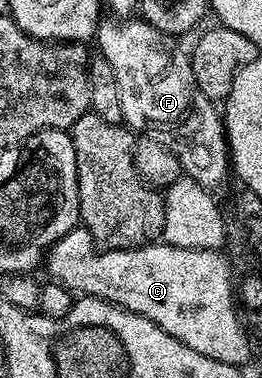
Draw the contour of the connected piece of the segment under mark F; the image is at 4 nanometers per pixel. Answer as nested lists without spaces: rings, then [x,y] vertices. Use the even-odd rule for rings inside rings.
[[[114,16],[106,17],[99,23],[99,27],[96,30],[95,44],[98,44],[100,55],[109,61],[109,64],[113,67],[113,74],[117,81],[117,92],[121,92],[121,116],[123,122],[136,135],[146,136],[148,139],[155,141],[157,144],[164,146],[169,152],[176,157],[180,164],[182,173],[186,177],[197,180],[197,184],[201,184],[201,188],[208,192],[216,192],[227,182],[227,174],[229,178],[229,151],[227,148],[227,131],[225,129],[224,119],[215,111],[216,103],[209,98],[196,84],[195,76],[193,74],[192,62],[188,51],[184,50],[176,43],[178,42],[172,35],[164,33],[162,30],[157,29],[154,23],[139,18],[130,19],[118,19]]]

